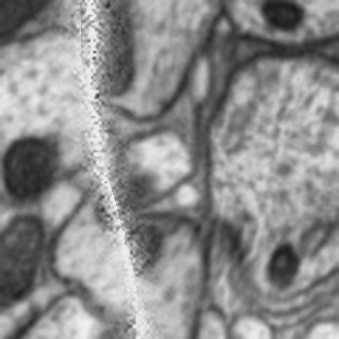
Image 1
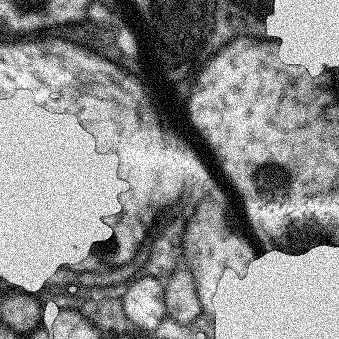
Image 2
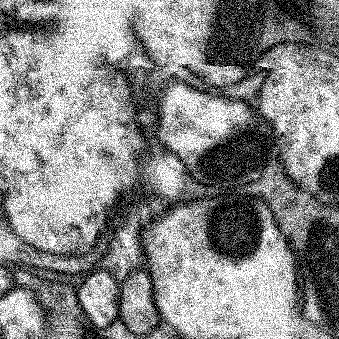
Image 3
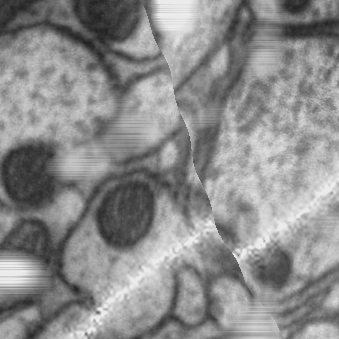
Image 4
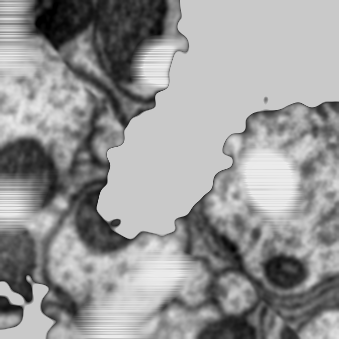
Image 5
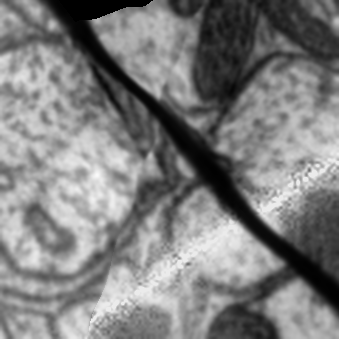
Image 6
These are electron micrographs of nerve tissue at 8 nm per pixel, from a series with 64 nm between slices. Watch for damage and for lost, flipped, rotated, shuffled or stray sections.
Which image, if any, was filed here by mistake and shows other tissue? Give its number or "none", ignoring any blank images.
none

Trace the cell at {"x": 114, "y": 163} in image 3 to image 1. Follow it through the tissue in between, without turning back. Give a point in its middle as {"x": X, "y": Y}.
{"x": 296, "y": 150}

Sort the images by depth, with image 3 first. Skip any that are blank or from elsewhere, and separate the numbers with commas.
3, 6, 2, 1, 4, 5

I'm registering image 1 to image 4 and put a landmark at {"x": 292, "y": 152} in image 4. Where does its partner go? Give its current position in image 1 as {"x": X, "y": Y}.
{"x": 276, "y": 174}

